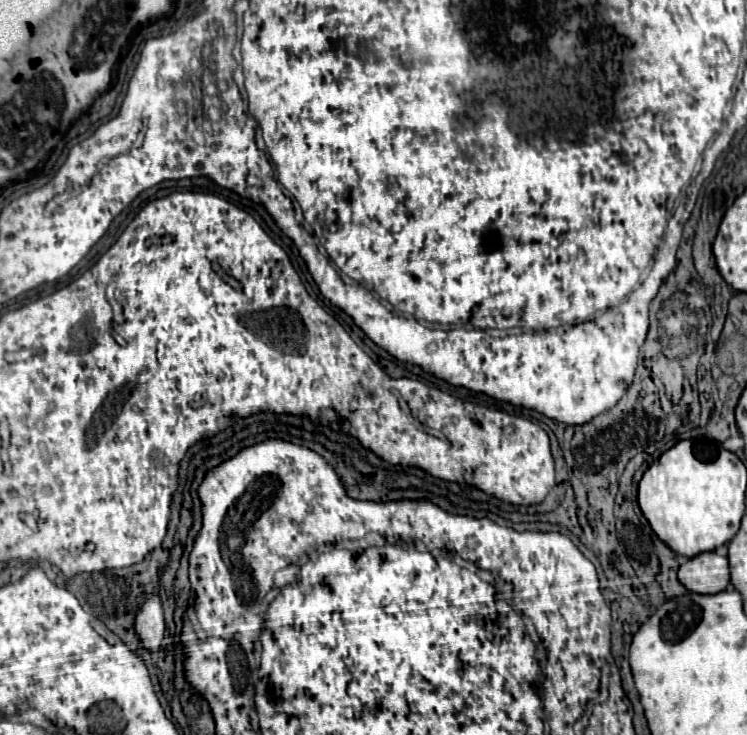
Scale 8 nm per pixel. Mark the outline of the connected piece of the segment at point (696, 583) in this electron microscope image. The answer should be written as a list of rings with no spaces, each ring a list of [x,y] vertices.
[[[703,552],[685,560],[679,568],[679,580],[697,594],[717,594],[729,586],[727,558],[717,552]]]

